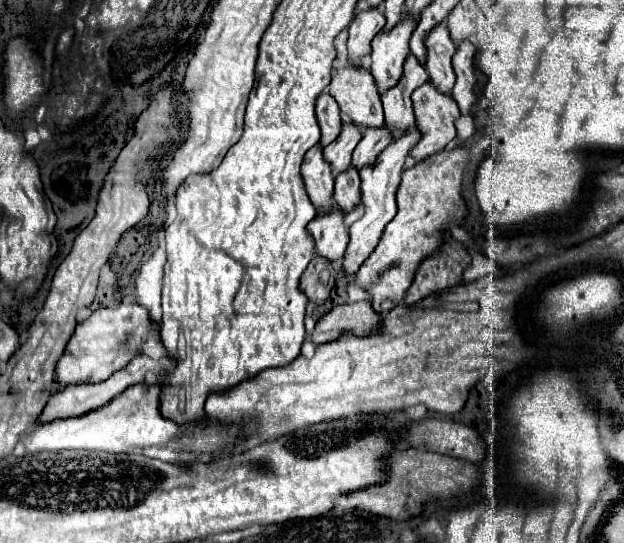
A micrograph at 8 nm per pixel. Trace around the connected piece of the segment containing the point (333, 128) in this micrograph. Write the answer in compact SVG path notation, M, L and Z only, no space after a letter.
M324 92L318 102L316 102L316 116L318 116L318 124L322 130L322 140L320 146L328 146L330 142L334 142L334 138L338 138L340 130L342 130L342 118L340 118L340 108L336 104L336 100Z

